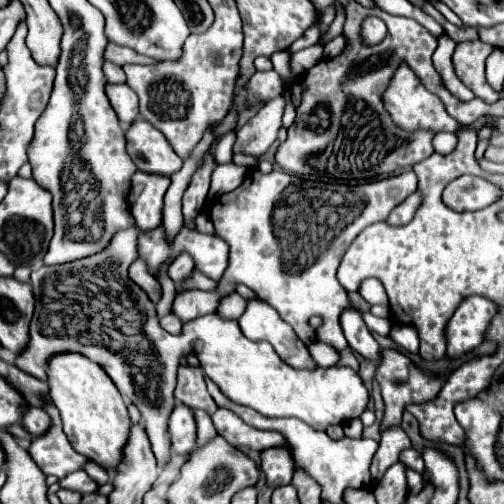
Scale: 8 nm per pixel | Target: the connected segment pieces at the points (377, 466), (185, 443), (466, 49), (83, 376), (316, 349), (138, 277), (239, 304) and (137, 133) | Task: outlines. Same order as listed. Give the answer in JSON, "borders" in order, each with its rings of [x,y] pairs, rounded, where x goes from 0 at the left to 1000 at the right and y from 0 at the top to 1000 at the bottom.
{"borders":[[[[792,843],[768,847],[760,855],[760,863],[756,863],[752,891],[748,891],[744,911],[736,919],[736,942],[740,942],[740,950],[752,954],[756,942],[764,938],[764,931],[776,927],[780,919],[788,919],[792,895],[812,891],[812,887],[815,887],[815,875],[812,875],[812,867],[804,863],[804,855]]],[[[363,800],[347,804],[343,823],[335,831],[335,871],[339,871],[343,895],[351,899],[375,899],[387,891],[387,875],[391,875],[387,827],[383,827],[383,815]]],[[[954,81],[911,85],[899,109],[907,153],[942,185],[942,192],[964,204],[982,204],[994,188],[974,175],[962,155],[962,123],[978,93]]],[[[153,700],[113,704],[97,716],[97,768],[101,792],[125,831],[125,859],[145,891],[212,935],[232,935],[236,919],[244,915],[244,891],[256,871],[260,835],[240,780],[208,744],[208,736],[200,736],[192,720]]],[[[625,677],[613,685],[613,696],[621,700],[633,728],[657,728],[657,724],[669,724],[669,716],[673,716],[673,696],[665,688],[657,688],[653,681]]],[[[272,514],[272,518],[264,522],[264,530],[256,534],[256,550],[260,550],[272,565],[280,565],[280,573],[288,573],[292,585],[296,585],[308,601],[319,593],[319,565],[315,565],[315,558],[300,546],[300,538],[292,534],[292,522],[288,522],[284,514]]],[[[462,581],[462,585],[446,589],[446,593],[438,593],[431,617],[438,625],[446,625],[450,633],[474,633],[486,621],[486,605],[490,605],[490,597],[474,581]]],[[[272,236],[252,256],[252,304],[276,339],[339,351],[363,327],[359,312],[335,292],[331,276],[288,236]]]]}

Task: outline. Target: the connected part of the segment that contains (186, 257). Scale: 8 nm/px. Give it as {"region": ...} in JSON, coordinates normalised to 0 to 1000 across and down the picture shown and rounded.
{"region":[[[359,502],[335,530],[335,546],[347,562],[355,562],[355,554],[367,554],[367,546],[375,546],[375,538],[387,530],[383,514],[375,502]]]}

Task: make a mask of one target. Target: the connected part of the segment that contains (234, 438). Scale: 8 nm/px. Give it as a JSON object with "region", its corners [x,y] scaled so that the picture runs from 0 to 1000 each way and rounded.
{"region":[[[435,812],[431,819],[423,819],[423,839],[431,847],[431,859],[446,867],[454,879],[462,879],[466,887],[494,887],[506,895],[526,895],[534,887],[565,883],[565,871],[558,859],[514,855],[506,847],[494,847],[454,812]]]}

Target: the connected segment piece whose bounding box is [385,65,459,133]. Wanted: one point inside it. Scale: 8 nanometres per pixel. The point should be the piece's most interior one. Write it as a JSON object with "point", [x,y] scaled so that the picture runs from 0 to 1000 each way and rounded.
{"point":[817,212]}

